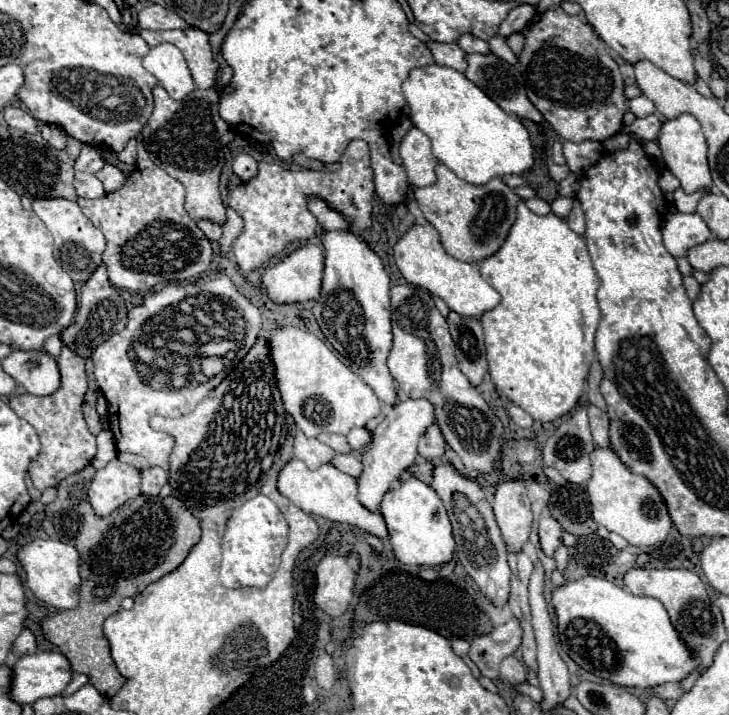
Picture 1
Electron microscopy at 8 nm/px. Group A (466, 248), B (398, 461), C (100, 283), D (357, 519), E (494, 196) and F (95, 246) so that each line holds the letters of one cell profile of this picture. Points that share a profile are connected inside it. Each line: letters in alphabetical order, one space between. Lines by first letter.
A E
B
C
D
F

